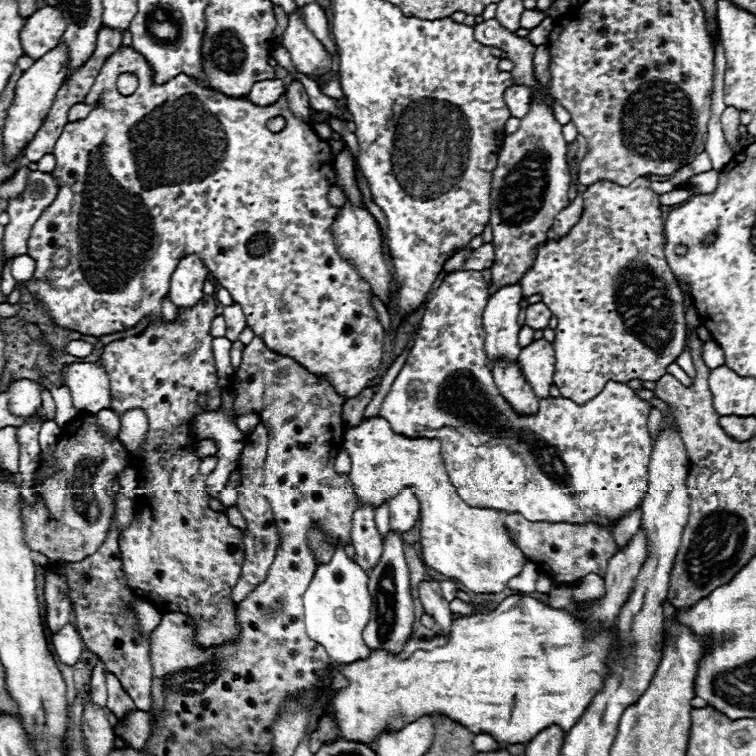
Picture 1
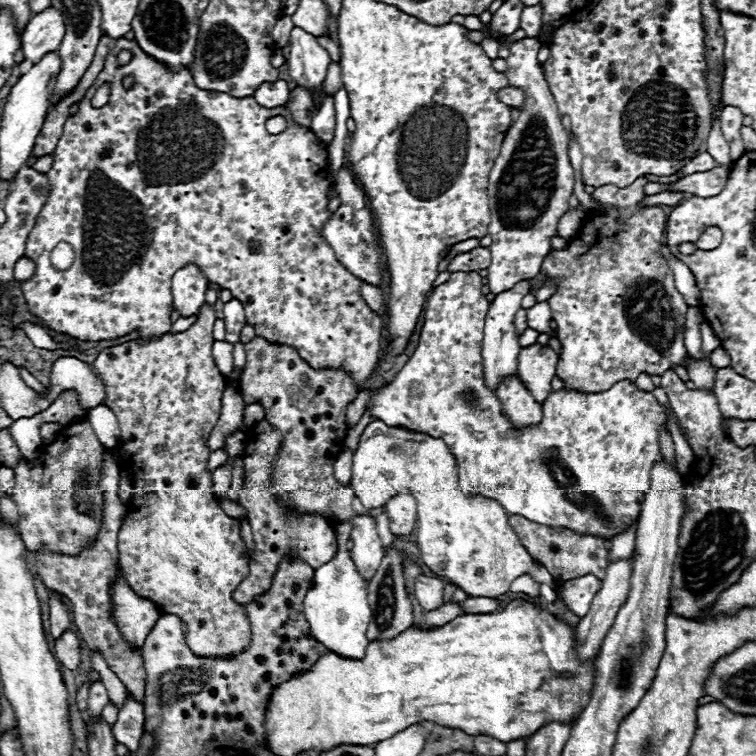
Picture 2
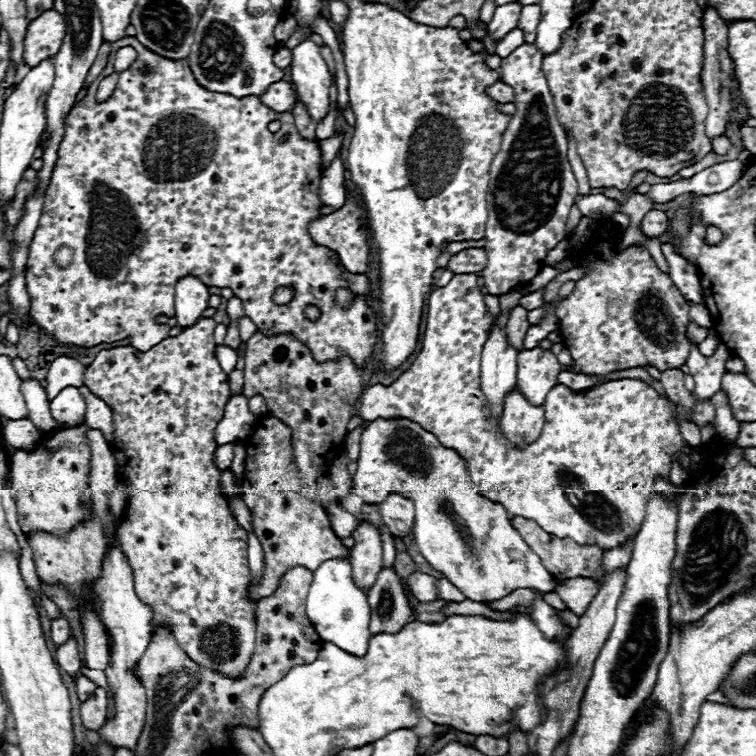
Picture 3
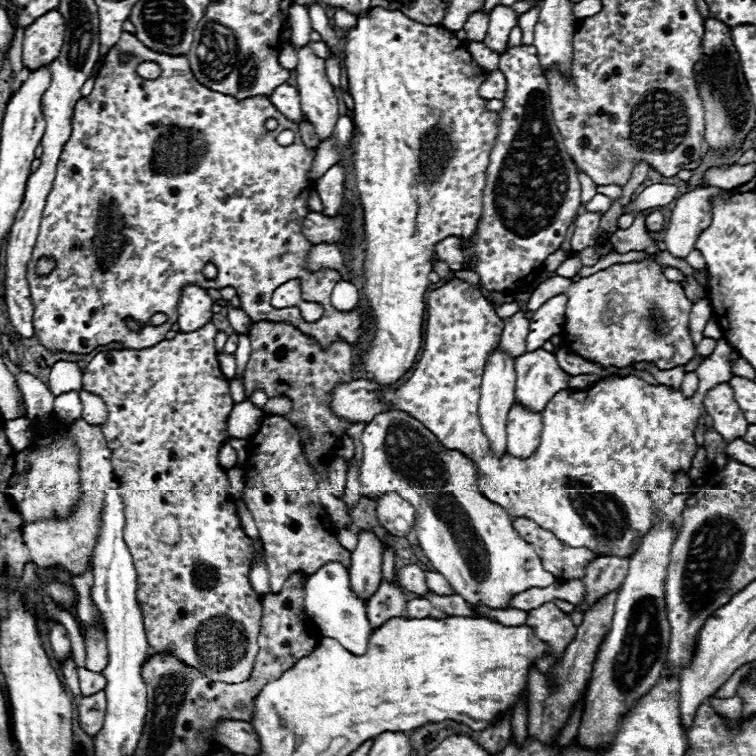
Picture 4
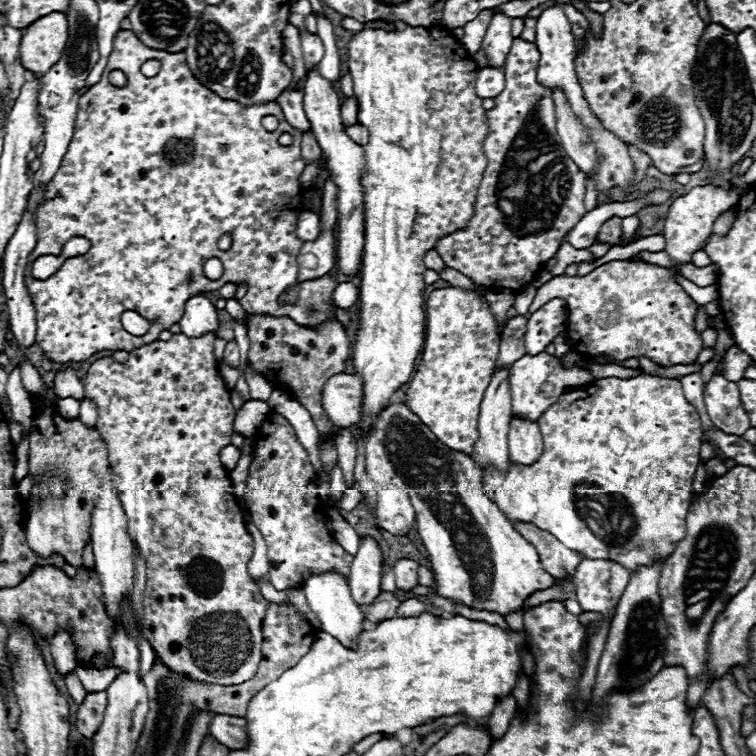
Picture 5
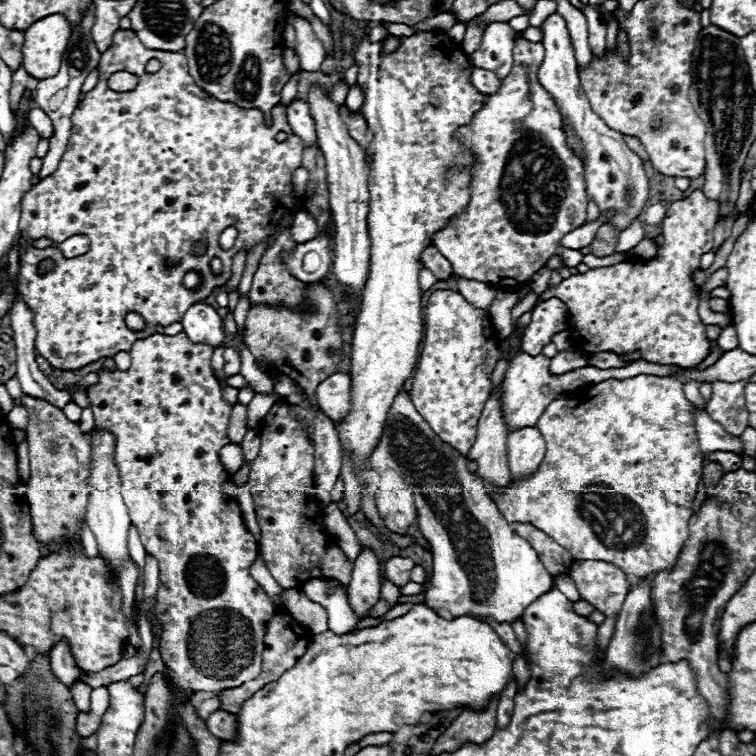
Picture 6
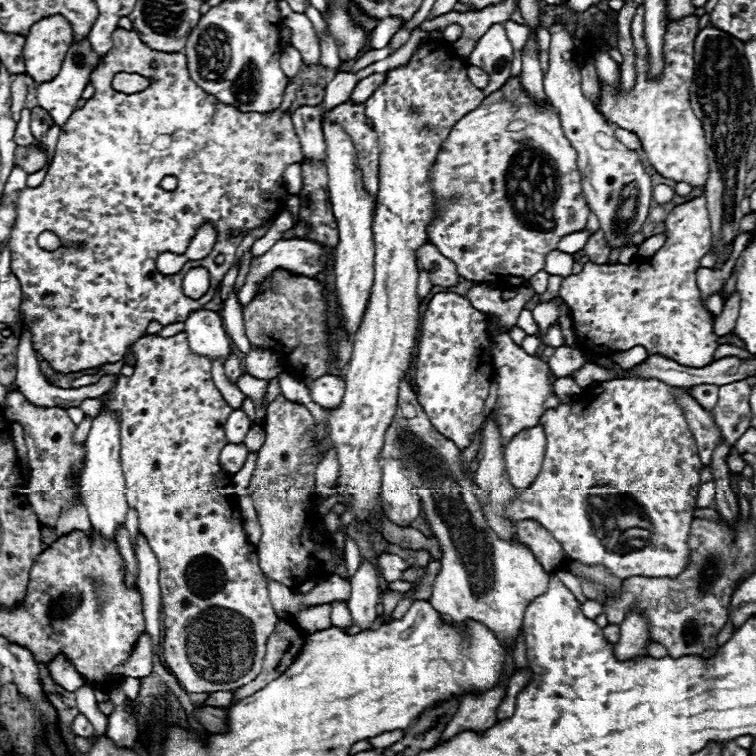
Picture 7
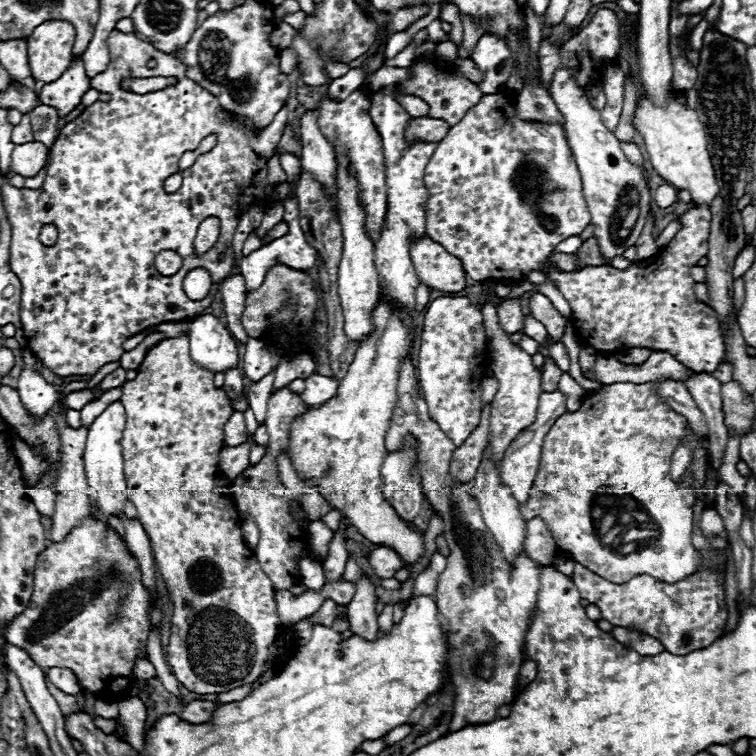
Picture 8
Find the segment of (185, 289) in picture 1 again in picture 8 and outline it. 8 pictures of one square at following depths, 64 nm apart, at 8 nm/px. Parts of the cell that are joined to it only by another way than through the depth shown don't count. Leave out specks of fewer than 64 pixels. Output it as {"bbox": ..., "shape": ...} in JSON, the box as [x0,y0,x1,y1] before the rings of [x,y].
{"bbox":[190,316,238,372],"shape":[[[198,316],[190,324],[190,354],[192,360],[210,372],[226,372],[238,366],[238,342],[224,328],[224,324],[212,316]]]}

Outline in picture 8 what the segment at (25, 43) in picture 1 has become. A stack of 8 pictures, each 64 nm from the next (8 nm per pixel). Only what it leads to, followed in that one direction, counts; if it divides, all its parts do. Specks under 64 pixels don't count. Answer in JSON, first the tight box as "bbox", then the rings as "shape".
{"bbox":[26,20,76,84],"shape":[[[48,20],[36,26],[26,38],[32,78],[46,84],[60,78],[60,74],[64,74],[72,62],[74,40],[76,32],[68,22]]]}

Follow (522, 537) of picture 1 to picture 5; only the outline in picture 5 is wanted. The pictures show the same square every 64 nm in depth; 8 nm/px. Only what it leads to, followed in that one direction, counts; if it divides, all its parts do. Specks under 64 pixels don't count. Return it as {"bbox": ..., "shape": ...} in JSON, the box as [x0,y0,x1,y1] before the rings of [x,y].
{"bbox":[514,522,584,580],"shape":[[[516,522],[514,528],[528,542],[532,542],[536,552],[540,554],[544,570],[548,570],[548,574],[552,574],[558,580],[570,578],[576,570],[576,566],[584,560],[584,556],[568,549],[561,542],[558,542],[552,534],[536,528],[534,524]]]}

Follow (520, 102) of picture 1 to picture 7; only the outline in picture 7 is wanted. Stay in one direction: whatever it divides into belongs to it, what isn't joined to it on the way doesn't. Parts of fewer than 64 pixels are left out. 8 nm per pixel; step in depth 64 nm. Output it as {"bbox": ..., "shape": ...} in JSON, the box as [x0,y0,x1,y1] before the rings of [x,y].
{"bbox":[466,64,488,88],"shape":[[[466,64],[468,66],[468,78],[470,82],[476,86],[476,88],[484,88],[488,84],[488,74],[484,70],[480,70],[478,66],[472,66],[472,64]]]}

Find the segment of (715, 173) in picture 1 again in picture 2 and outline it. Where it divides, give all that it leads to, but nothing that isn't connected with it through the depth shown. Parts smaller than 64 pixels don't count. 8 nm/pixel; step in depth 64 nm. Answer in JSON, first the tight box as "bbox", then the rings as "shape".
{"bbox":[662,162,734,198],"shape":[[[728,162],[726,166],[716,166],[706,172],[690,174],[674,184],[664,184],[662,192],[688,192],[692,196],[702,196],[702,198],[716,196],[726,186],[732,166],[734,166],[734,162]]]}

